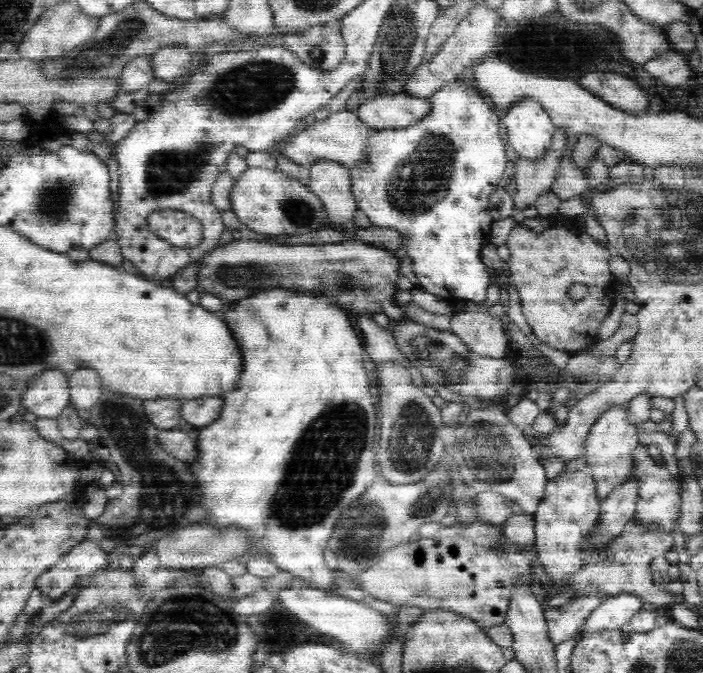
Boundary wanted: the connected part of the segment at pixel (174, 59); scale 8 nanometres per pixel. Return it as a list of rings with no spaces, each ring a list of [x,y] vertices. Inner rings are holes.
[[[162,46],[156,54],[151,55],[153,75],[158,80],[174,82],[180,76],[191,74],[191,58],[193,50],[187,46]]]

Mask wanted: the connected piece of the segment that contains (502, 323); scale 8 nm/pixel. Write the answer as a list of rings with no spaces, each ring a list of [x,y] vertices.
[[[475,306],[456,312],[450,320],[450,328],[474,354],[503,358],[509,344],[505,333],[507,321],[490,317],[487,308]]]

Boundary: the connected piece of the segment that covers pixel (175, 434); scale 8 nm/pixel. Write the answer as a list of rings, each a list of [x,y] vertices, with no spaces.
[[[184,426],[168,430],[160,429],[158,442],[168,454],[184,463],[191,464],[199,457],[197,439],[190,438]]]

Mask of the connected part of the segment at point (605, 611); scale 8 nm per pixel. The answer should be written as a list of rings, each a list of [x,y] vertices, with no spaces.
[[[631,593],[609,596],[588,616],[579,639],[594,630],[622,629],[634,614],[642,611],[644,603],[646,603],[644,599]]]

